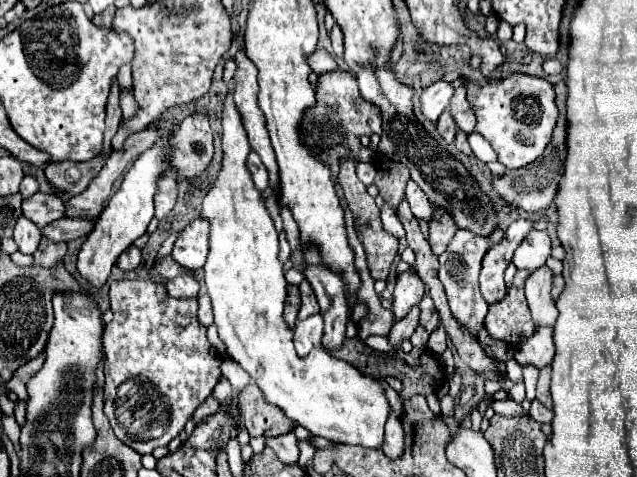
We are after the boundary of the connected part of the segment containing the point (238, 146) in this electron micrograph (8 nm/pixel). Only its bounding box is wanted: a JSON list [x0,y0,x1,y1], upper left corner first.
[202,92,390,448]

